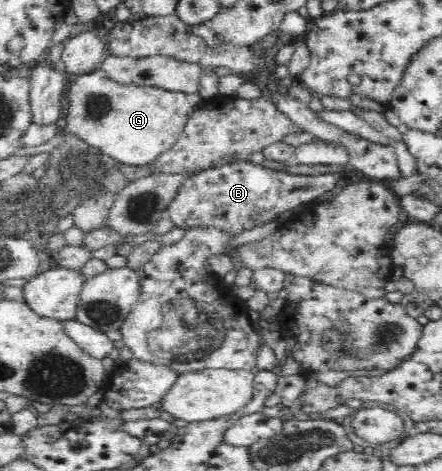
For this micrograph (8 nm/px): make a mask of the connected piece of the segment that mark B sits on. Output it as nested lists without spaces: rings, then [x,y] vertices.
[[[249,161],[233,162],[199,171],[185,179],[168,201],[164,215],[181,229],[213,228],[222,231],[222,235],[232,235],[234,238],[246,229],[276,220],[281,213],[331,192],[339,179],[340,175],[337,174],[295,175]]]

